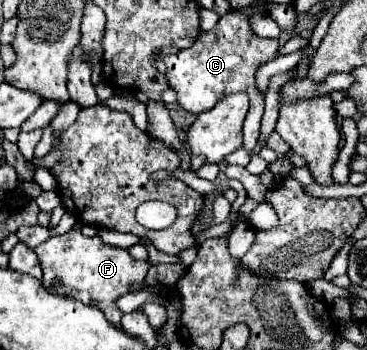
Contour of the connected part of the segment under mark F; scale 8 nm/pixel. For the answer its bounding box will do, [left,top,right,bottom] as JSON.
[34,223,150,327]

